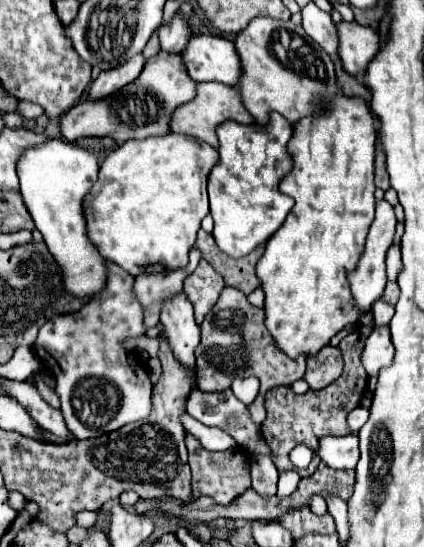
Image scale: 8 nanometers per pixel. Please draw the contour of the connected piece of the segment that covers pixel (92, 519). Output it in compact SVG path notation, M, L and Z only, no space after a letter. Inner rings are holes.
M80 512L80 514L76 514L76 526L90 528L96 522L98 522L98 512Z

